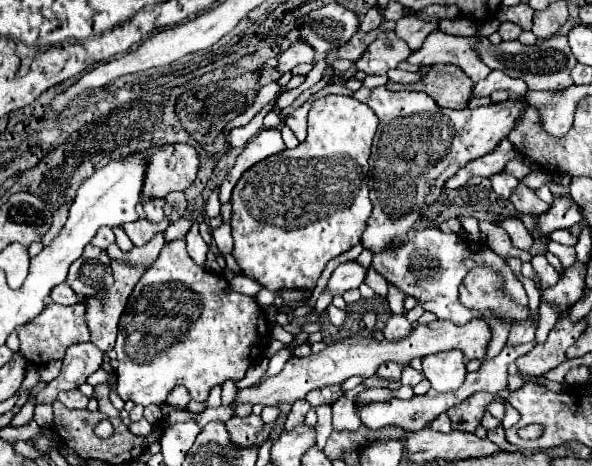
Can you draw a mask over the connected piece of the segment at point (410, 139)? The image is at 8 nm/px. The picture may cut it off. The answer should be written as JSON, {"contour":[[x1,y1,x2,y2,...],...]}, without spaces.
{"contour":[[332,83,287,116,285,124,295,132,299,142,303,142,307,136,307,116,311,104,330,94,353,96,355,100,365,102,379,118,379,128,371,146,371,166,367,174,373,212,367,220,367,230,361,236,363,248,369,248,373,252,379,252,387,244,401,240,425,208,429,186,437,184,437,178,443,178,445,172,453,176,467,162,493,152,497,144,515,128,515,122,527,108,527,102,523,98,517,98,475,110,447,110,437,106,435,100,425,92,393,92,387,86,371,90,359,88,357,92,351,92,346,87]]}

